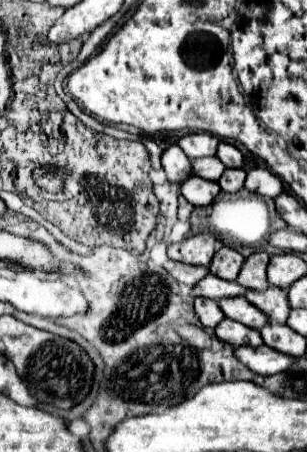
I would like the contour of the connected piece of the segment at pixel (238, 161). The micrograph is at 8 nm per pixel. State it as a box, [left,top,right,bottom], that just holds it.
[218,141,244,169]

